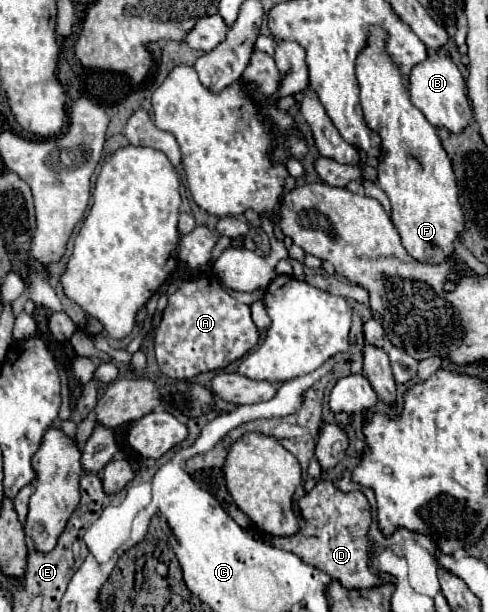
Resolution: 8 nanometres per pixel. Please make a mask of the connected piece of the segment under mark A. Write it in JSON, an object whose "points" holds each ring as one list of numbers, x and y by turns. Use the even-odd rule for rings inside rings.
{"points":[[212,275,186,278,169,296,161,324,155,330,155,358,161,374,173,380,189,380,201,372,221,370,243,358,259,340,251,310,239,304]]}

